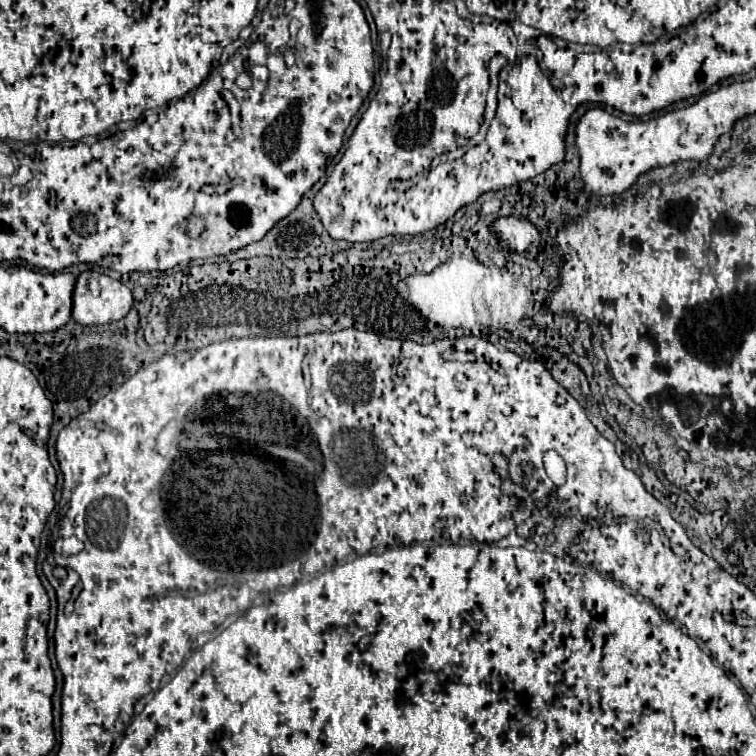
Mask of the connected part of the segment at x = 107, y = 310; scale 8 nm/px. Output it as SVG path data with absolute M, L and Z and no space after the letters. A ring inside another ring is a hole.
M85 271L77 277L73 295L73 321L81 325L103 325L123 319L133 307L133 293L127 285L101 273ZM95 277L101 285L99 297L89 291L89 279Z

